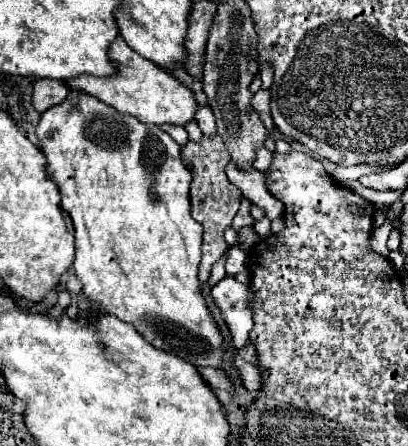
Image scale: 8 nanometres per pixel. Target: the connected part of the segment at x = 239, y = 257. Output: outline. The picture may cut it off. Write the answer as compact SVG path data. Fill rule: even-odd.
M232 246L228 250L228 256L226 256L226 276L236 276L238 272L242 272L246 268L246 260L248 260L248 254L236 246Z

